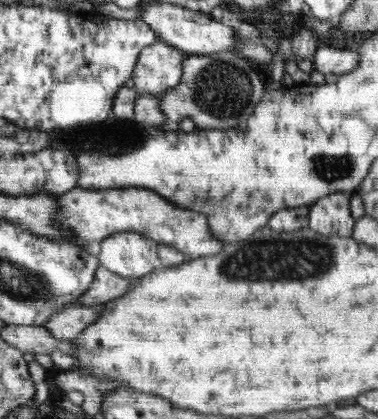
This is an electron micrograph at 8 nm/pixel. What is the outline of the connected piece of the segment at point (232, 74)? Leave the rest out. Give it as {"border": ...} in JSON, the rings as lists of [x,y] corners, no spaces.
{"border":[[[231,52],[186,54],[180,83],[161,93],[158,101],[160,111],[171,122],[180,123],[189,118],[199,129],[231,129],[253,114],[263,90],[263,80],[243,56]]]}

